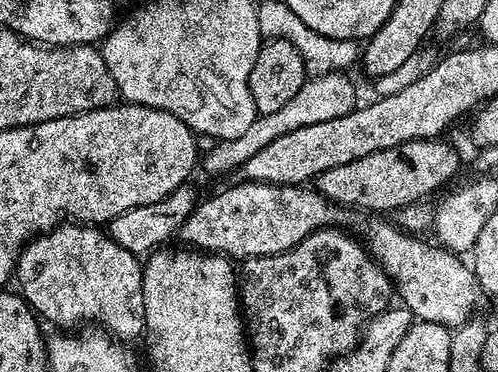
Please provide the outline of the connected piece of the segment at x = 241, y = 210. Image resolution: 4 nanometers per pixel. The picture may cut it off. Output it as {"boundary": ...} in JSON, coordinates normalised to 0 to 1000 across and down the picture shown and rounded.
{"boundary":[[[488,484],[476,492],[396,551],[361,613],[357,640],[369,648],[363,653],[420,683],[488,699],[574,677],[633,618],[723,608],[721,637],[739,680],[779,734],[793,788],[811,809],[809,831],[823,836],[829,858],[902,882],[950,863],[948,841],[968,804],[968,782],[946,712],[926,685],[809,629],[771,589],[777,583],[733,581],[713,562],[679,554],[641,511],[610,495],[544,500],[540,489]]]}

